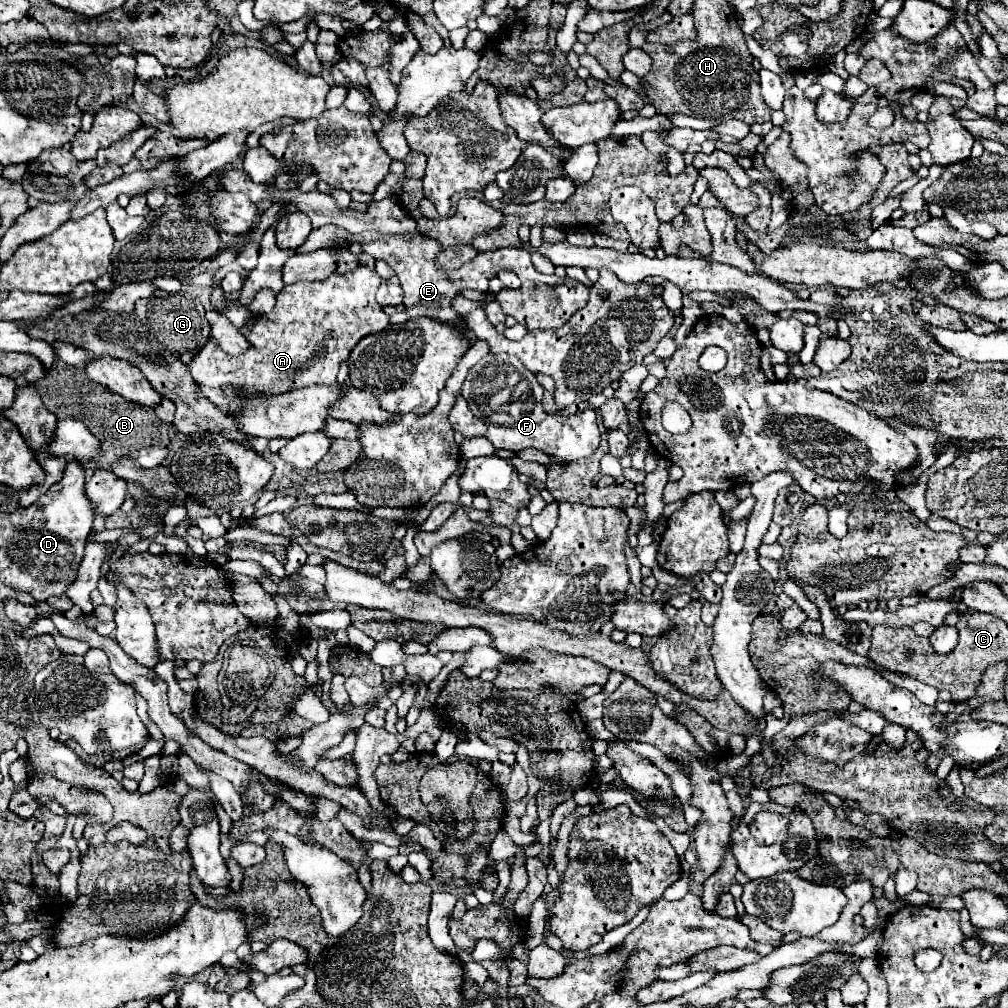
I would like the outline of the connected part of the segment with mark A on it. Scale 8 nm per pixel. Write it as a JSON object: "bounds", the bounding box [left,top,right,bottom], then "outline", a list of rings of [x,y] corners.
{"bounds":[188,269,390,415],"outline":[[[356,269],[354,273],[346,275],[346,279],[326,279],[326,281],[300,281],[294,285],[286,285],[278,293],[276,307],[265,315],[260,315],[254,319],[250,327],[250,335],[246,341],[250,343],[250,349],[244,351],[242,355],[228,355],[220,349],[218,341],[210,337],[206,345],[198,351],[198,355],[192,357],[188,363],[188,371],[192,373],[194,381],[200,385],[204,397],[208,397],[224,415],[230,415],[234,411],[234,403],[224,397],[222,387],[238,387],[238,391],[246,391],[248,395],[276,395],[276,393],[286,393],[292,389],[300,389],[306,385],[334,385],[338,367],[344,363],[354,349],[354,345],[374,333],[382,331],[384,327],[390,325],[388,315],[376,301],[376,291],[380,287],[380,277],[376,275],[374,269]]]}

